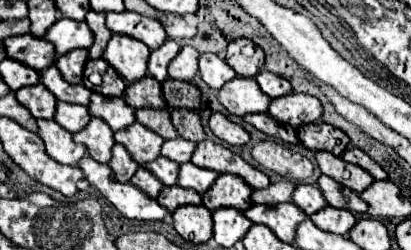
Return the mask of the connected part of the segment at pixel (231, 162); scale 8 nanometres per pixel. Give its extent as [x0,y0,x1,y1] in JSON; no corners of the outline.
[192,139,270,189]

